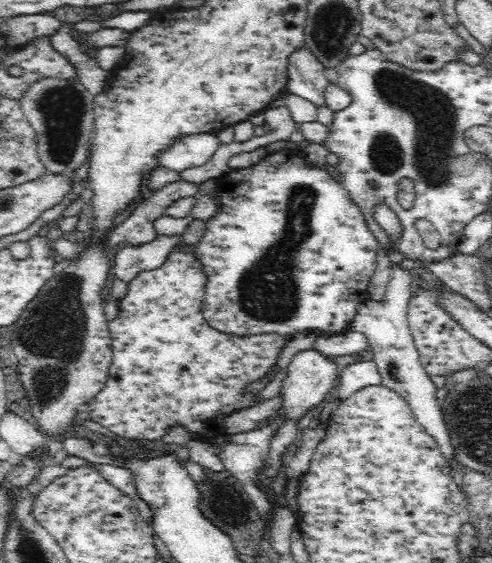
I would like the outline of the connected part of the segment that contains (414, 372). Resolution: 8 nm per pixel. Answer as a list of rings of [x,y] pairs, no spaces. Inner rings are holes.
[[[396,266],[390,273],[390,281],[387,284],[385,297],[382,301],[365,298],[356,305],[356,312],[348,319],[346,331],[361,332],[366,335],[368,346],[373,353],[373,361],[381,375],[381,382],[384,387],[395,391],[403,397],[403,400],[411,408],[415,419],[425,428],[425,431],[432,437],[450,463],[450,467],[467,471],[466,467],[458,465],[452,461],[451,442],[449,434],[435,398],[435,384],[430,379],[430,375],[425,372],[422,363],[419,361],[417,350],[415,349],[411,332],[408,328],[406,309],[407,302],[411,299],[411,285],[417,277],[405,268]]]

